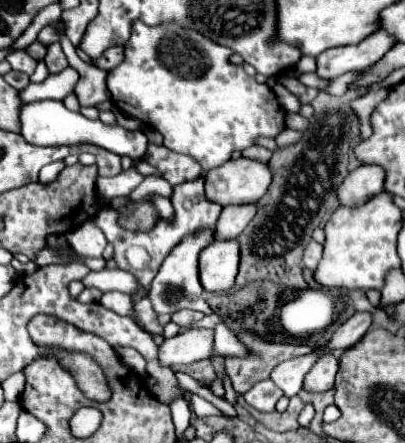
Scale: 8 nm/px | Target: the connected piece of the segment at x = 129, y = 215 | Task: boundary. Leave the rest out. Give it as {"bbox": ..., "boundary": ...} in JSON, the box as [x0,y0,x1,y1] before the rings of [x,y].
{"bbox":[117,196,159,232],"boundary":[[[145,196],[139,202],[127,198],[127,204],[117,208],[117,212],[119,212],[121,228],[129,232],[149,232],[159,220],[159,212],[149,196]]]}

